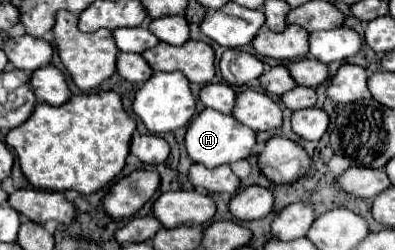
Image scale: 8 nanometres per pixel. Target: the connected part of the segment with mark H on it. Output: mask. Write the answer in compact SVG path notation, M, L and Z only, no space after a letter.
M203 109L187 127L185 133L185 149L191 161L201 163L205 167L219 167L225 163L235 163L245 159L255 145L253 129L241 125L233 115L219 113L215 109Z

